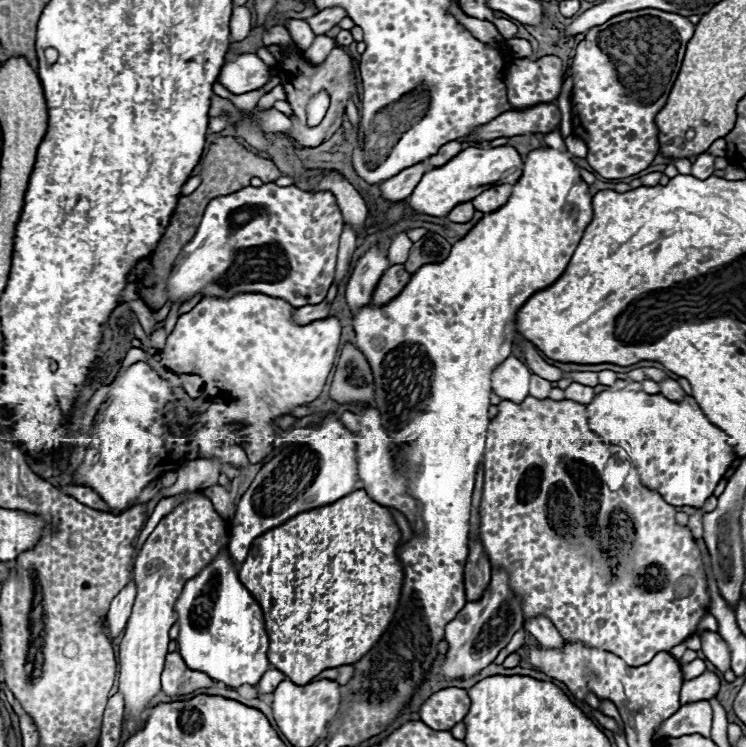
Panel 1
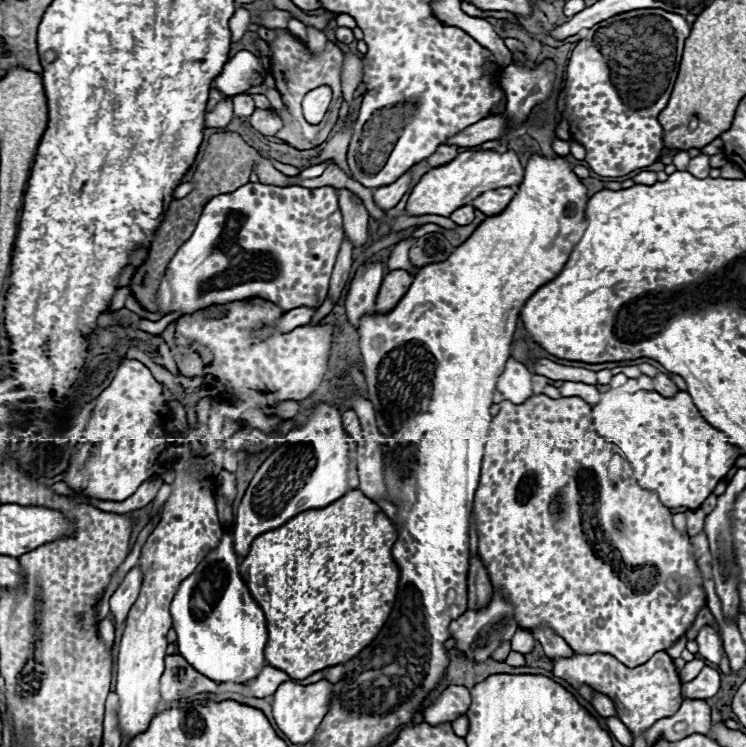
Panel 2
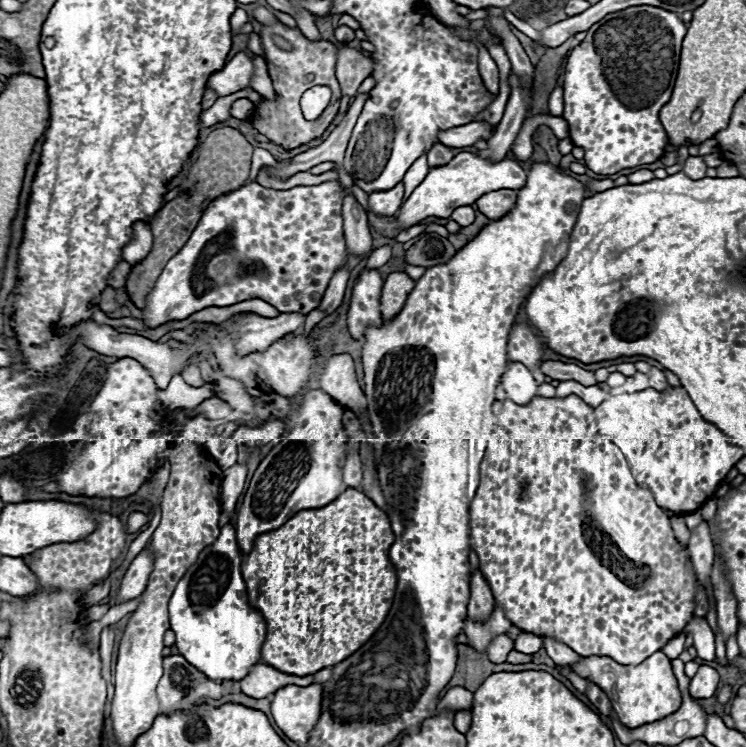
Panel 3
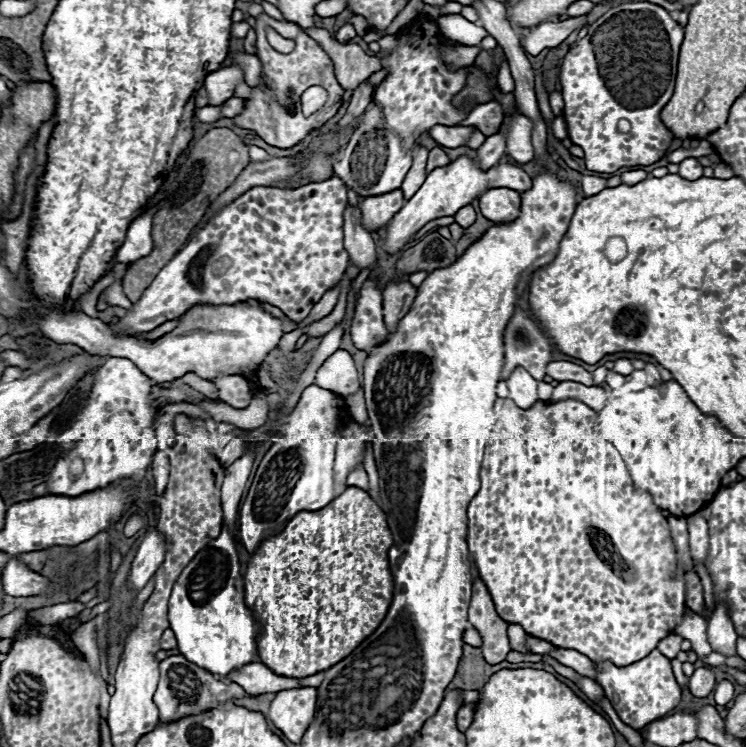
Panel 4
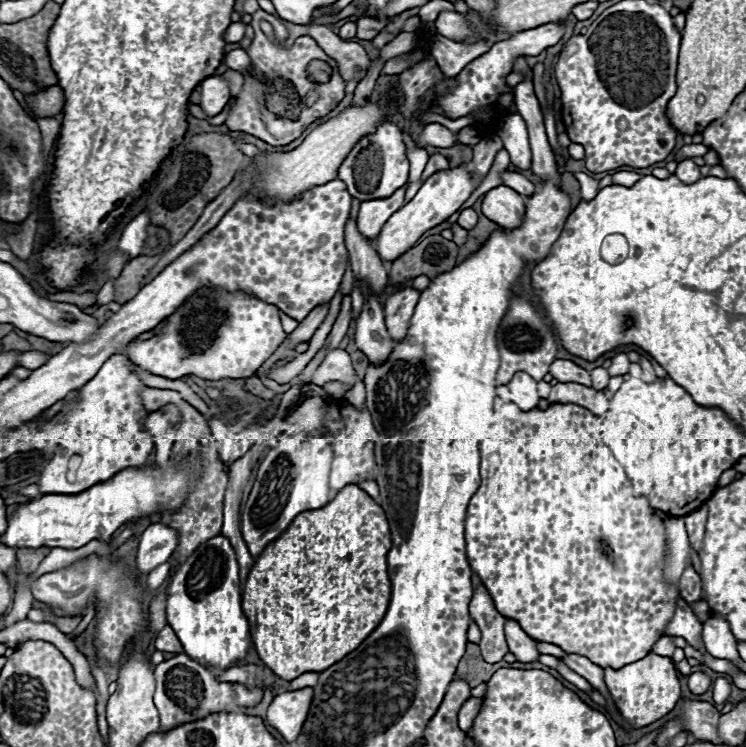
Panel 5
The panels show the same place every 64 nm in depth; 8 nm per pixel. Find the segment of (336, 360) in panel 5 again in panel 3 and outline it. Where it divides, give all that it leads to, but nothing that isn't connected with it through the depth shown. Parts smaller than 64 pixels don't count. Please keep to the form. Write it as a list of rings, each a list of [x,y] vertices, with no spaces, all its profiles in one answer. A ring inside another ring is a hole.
[[[334,354],[330,360],[326,360],[318,382],[320,388],[342,406],[354,412],[366,410],[366,398],[356,378],[354,360],[348,354]]]

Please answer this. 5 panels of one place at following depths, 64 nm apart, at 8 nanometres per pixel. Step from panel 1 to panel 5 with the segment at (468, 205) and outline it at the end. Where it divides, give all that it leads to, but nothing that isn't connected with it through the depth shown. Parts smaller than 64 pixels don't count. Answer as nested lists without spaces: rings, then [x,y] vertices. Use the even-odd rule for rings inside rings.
[[[472,208],[464,210],[460,214],[460,218],[458,218],[458,226],[462,226],[464,230],[472,230],[476,226],[476,222],[478,222],[478,216],[476,216],[476,212]]]

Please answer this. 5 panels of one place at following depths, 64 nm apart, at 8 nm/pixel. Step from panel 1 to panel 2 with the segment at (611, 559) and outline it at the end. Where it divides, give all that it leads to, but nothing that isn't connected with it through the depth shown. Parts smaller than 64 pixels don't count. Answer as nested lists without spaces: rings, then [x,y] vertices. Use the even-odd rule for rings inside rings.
[[[544,394],[528,398],[524,404],[512,404],[508,400],[500,402],[500,412],[494,416],[490,424],[490,434],[486,442],[486,452],[482,460],[482,474],[480,486],[474,498],[474,518],[476,518],[476,532],[478,532],[478,556],[484,562],[492,586],[498,588],[506,602],[514,606],[514,620],[524,630],[536,630],[540,626],[552,628],[558,636],[562,636],[568,646],[576,654],[610,654],[626,666],[640,666],[648,662],[656,652],[670,648],[686,630],[692,626],[698,610],[706,604],[706,594],[702,588],[700,570],[696,566],[696,558],[692,554],[692,546],[688,536],[682,536],[672,526],[672,512],[670,508],[662,506],[658,496],[650,490],[638,486],[632,476],[632,468],[624,464],[624,472],[616,484],[610,482],[608,466],[614,454],[622,454],[618,446],[600,438],[592,428],[592,406],[586,404],[582,398],[548,398]]]

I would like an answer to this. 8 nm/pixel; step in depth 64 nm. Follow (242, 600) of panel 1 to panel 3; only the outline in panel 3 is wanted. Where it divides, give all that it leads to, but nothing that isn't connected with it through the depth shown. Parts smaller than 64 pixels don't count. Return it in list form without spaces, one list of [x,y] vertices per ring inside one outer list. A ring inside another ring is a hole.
[[[226,524],[218,540],[200,552],[170,598],[170,624],[176,634],[178,652],[212,680],[244,678],[258,664],[260,646],[266,638],[266,622],[248,604],[240,566],[236,530],[232,524]]]

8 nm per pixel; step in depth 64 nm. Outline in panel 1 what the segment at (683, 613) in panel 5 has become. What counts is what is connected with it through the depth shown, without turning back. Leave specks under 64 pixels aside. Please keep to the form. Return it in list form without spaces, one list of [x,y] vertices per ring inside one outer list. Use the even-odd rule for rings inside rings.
[[[704,630],[700,634],[700,640],[702,640],[702,654],[706,656],[706,660],[710,660],[720,672],[728,670],[730,668],[730,652],[728,652],[726,642],[720,638],[720,634]]]

